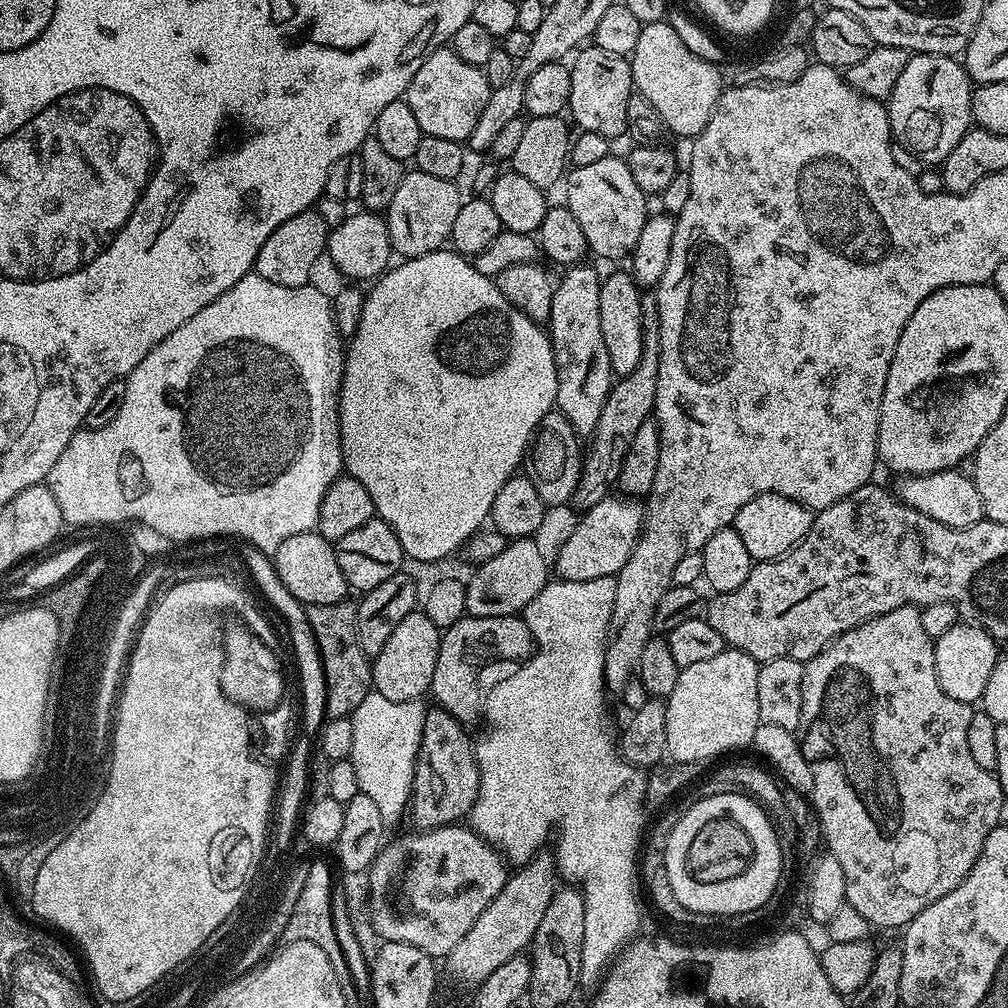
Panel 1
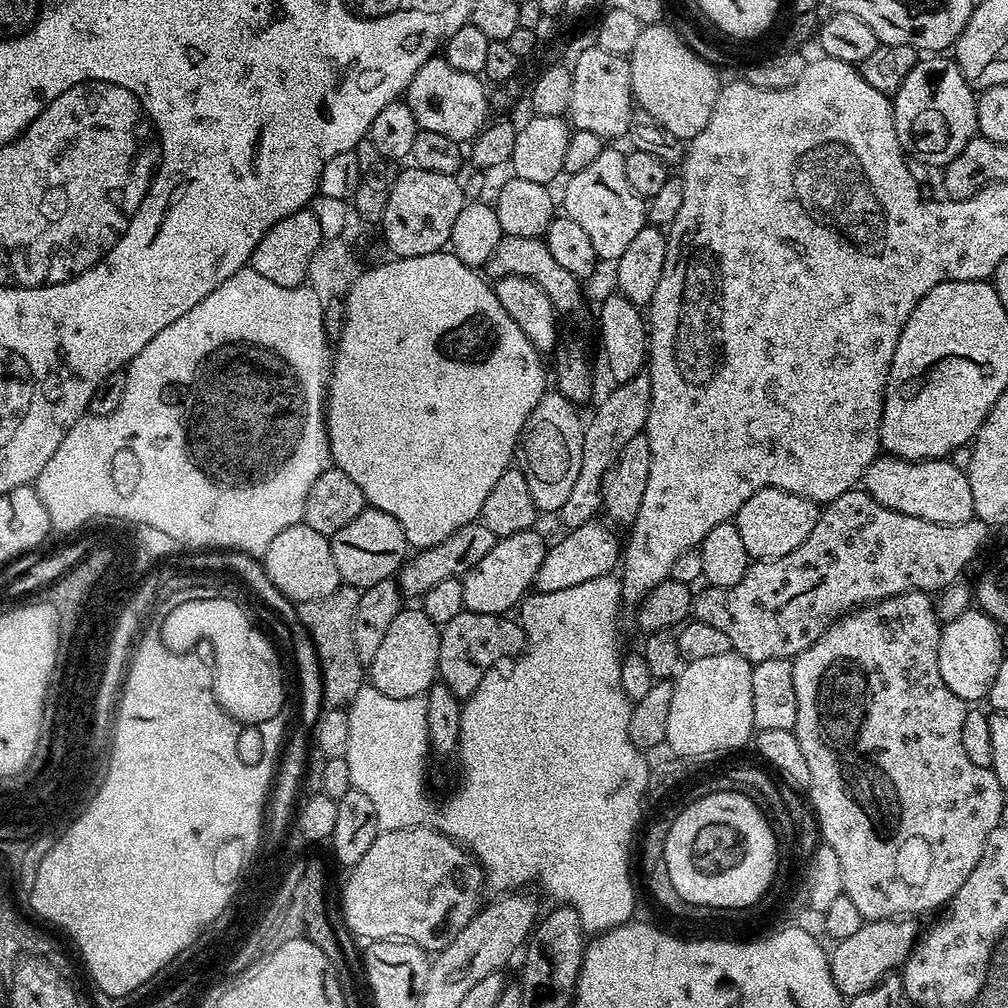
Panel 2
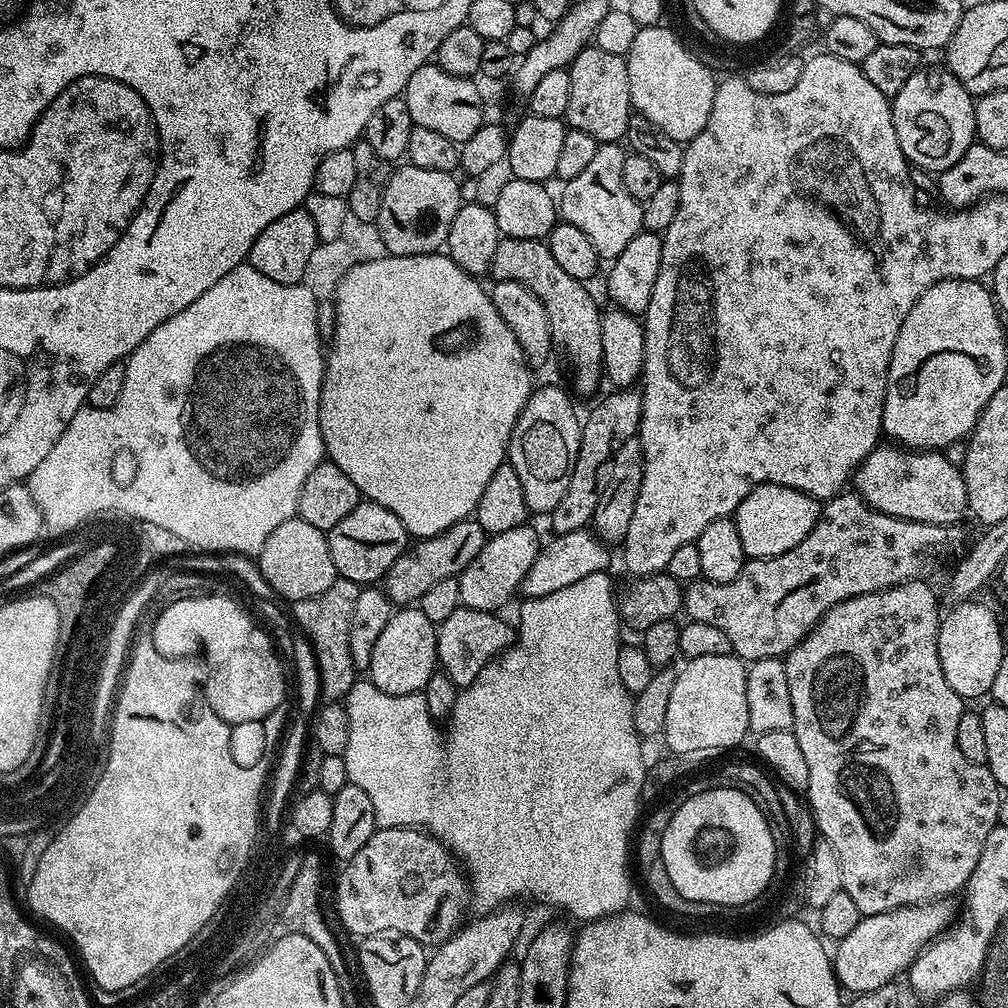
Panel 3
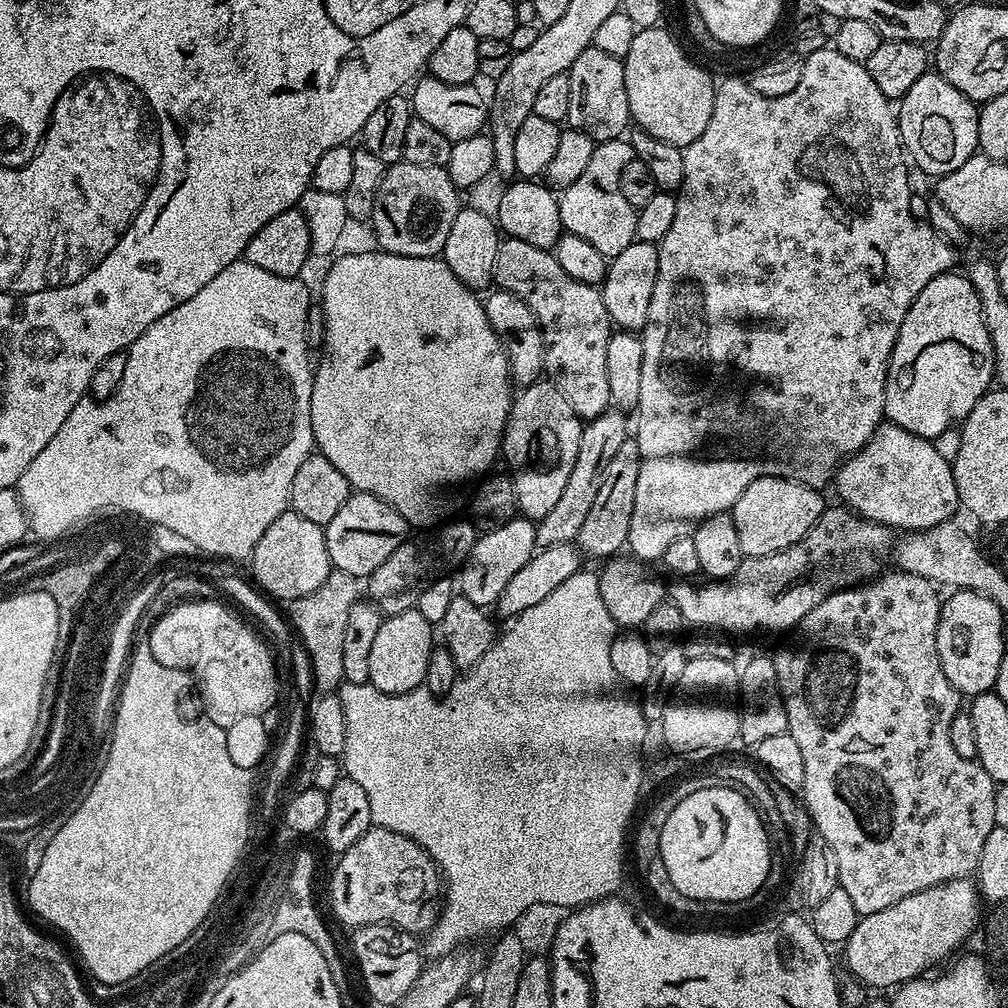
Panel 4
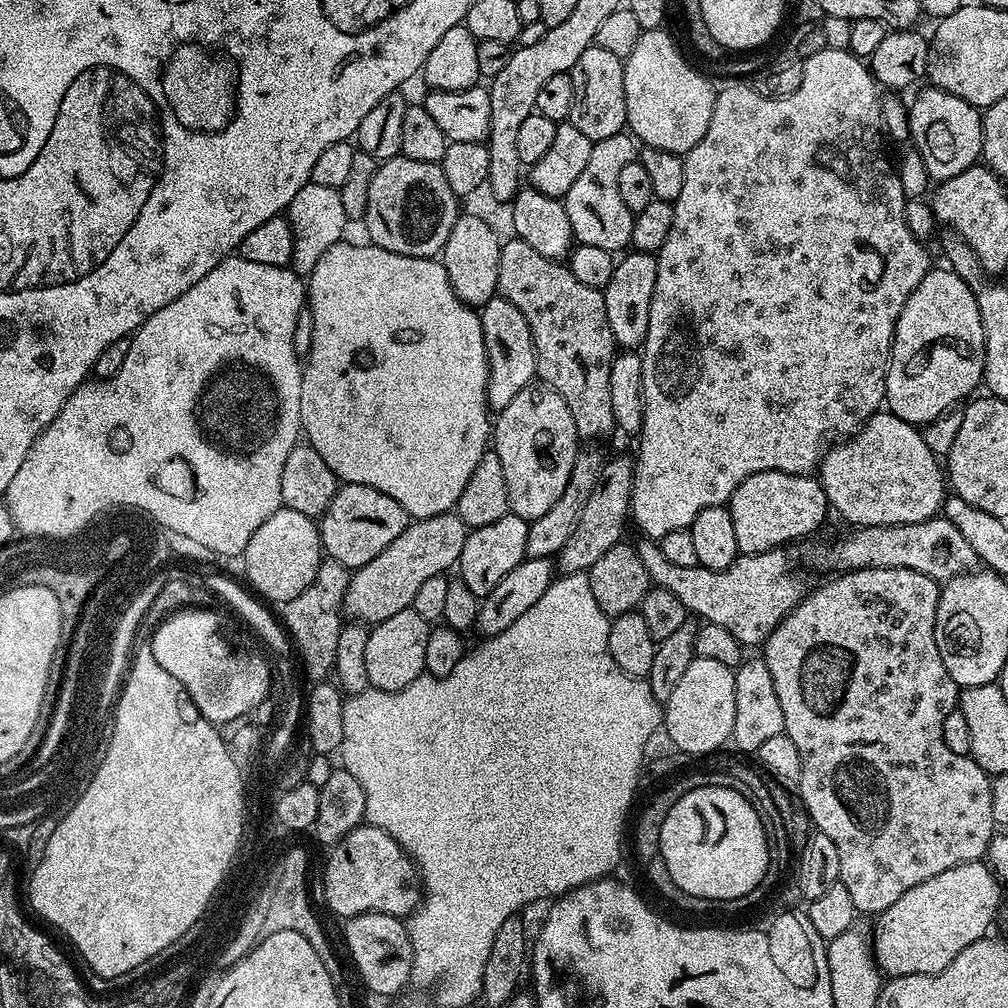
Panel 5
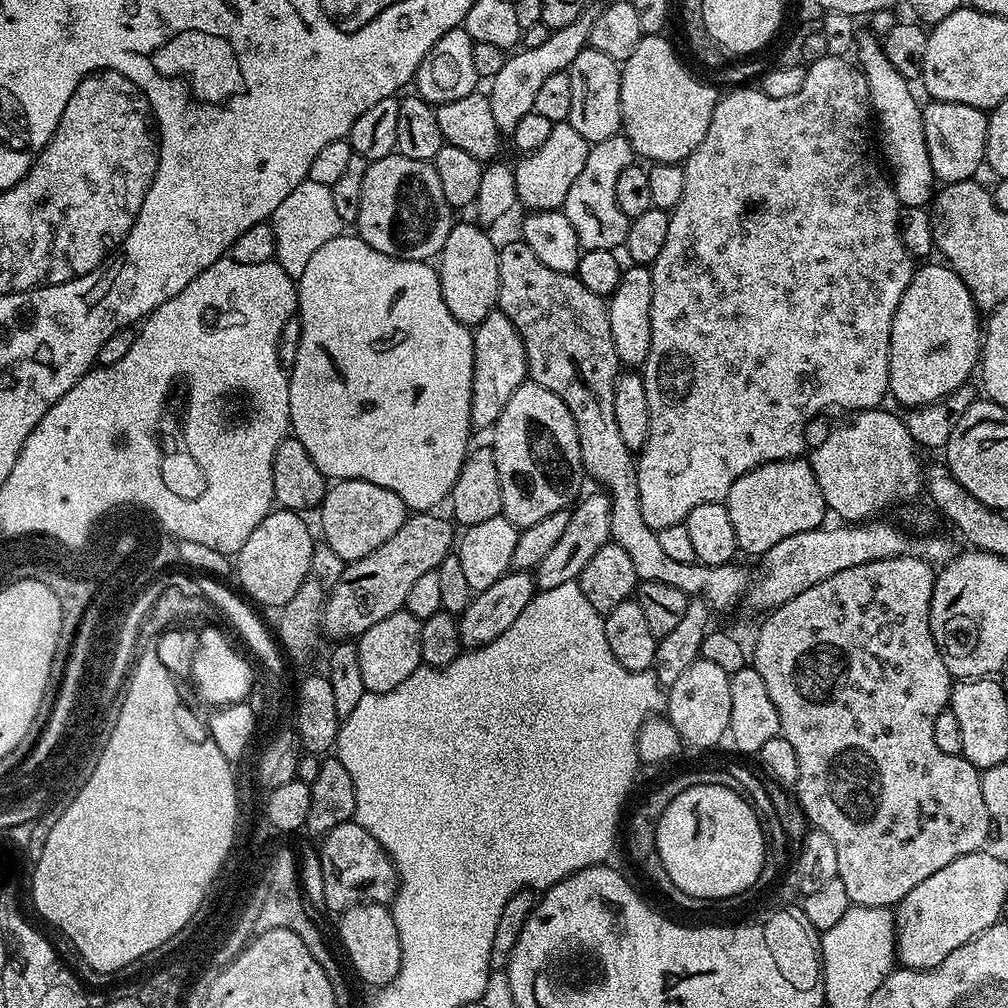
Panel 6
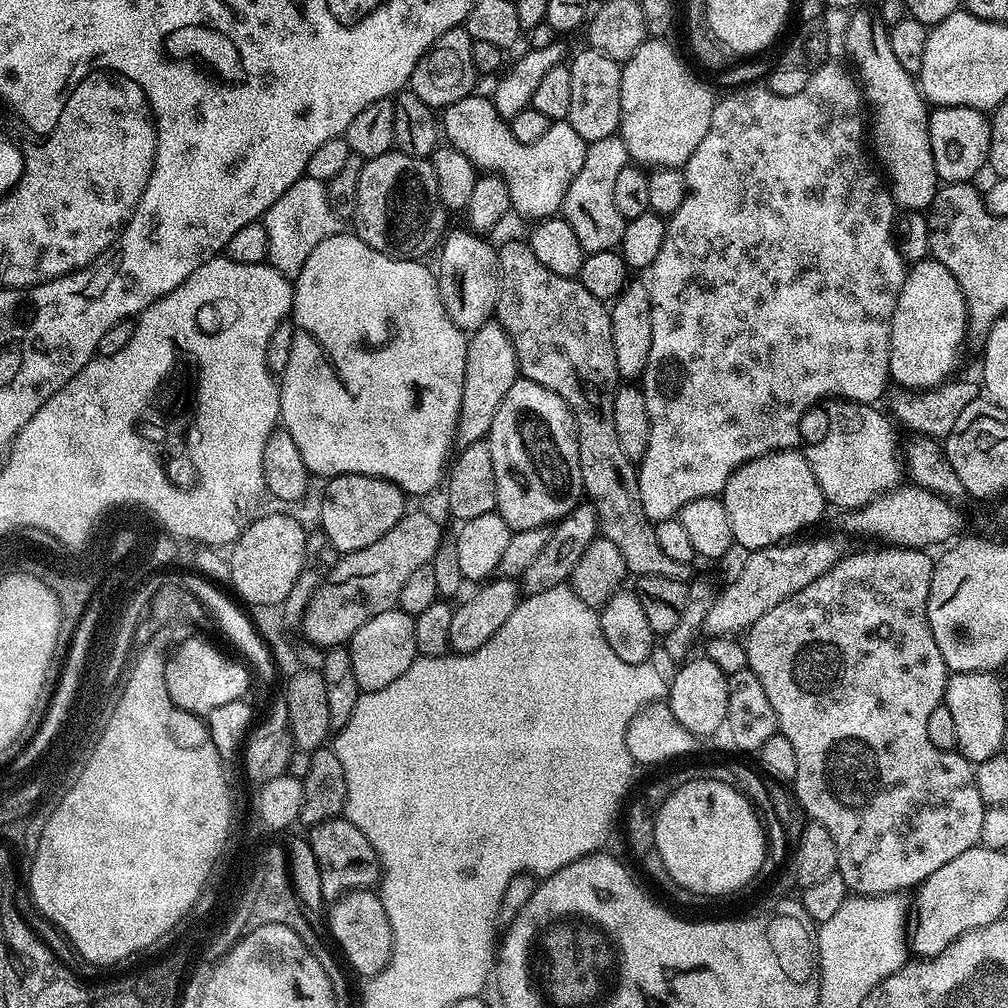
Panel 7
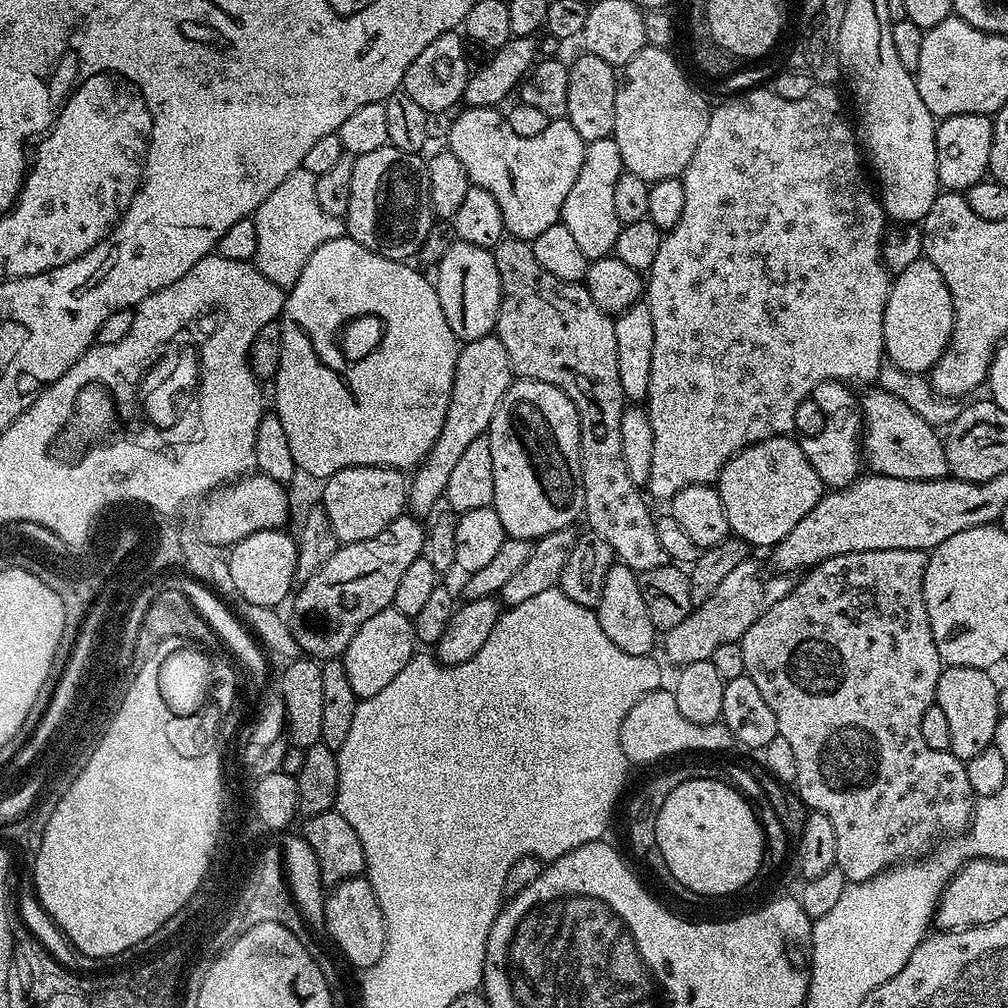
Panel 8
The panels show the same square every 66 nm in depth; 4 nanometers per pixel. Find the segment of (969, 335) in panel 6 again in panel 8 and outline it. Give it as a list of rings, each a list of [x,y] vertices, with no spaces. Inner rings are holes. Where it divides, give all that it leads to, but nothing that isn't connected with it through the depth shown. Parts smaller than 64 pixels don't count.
[[[921,258],[894,276],[882,322],[884,350],[891,363],[906,372],[931,373],[950,342],[953,326],[954,302],[942,274],[938,274],[938,266]]]

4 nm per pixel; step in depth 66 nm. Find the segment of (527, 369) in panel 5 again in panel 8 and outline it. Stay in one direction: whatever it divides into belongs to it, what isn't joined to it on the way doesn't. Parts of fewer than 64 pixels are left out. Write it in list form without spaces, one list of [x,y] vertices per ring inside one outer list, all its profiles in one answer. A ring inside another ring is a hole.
[[[495,334],[469,340],[461,347],[458,362],[454,366],[454,386],[442,434],[438,434],[434,446],[428,451],[427,458],[410,476],[407,507],[417,517],[424,518],[436,503],[441,503],[446,482],[450,482],[450,474],[454,471],[458,458],[462,458],[466,446],[470,446],[474,438],[487,433],[494,418],[494,410],[498,410],[498,402],[502,402],[502,394],[506,394],[513,379],[512,363],[508,361],[506,346],[502,346],[502,342]]]

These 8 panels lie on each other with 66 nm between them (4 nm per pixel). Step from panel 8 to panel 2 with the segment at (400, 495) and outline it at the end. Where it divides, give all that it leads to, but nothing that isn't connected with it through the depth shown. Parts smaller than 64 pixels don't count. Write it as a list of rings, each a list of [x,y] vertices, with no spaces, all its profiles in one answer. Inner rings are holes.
[[[365,506],[358,518],[342,526],[330,539],[341,581],[361,590],[393,579],[410,556],[410,545],[402,526],[398,526],[398,518],[371,506]]]

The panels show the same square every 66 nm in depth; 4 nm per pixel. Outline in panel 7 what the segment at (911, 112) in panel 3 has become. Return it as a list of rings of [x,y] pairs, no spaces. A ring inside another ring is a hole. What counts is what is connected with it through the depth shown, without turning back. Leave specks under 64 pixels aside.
[[[950,106],[931,109],[928,117],[930,150],[934,154],[934,170],[945,184],[966,184],[975,181],[976,175],[988,164],[990,138],[994,135],[994,124],[979,108]]]

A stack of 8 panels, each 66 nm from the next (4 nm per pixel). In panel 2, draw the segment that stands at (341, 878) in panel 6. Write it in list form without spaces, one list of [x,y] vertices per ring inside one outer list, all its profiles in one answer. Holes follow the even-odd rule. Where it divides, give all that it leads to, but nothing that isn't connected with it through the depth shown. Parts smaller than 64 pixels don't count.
[[[431,826],[389,828],[380,831],[374,838],[374,843],[370,846],[370,850],[366,850],[365,857],[357,862],[357,864],[351,865],[349,872],[352,873],[345,878],[344,889],[340,892],[340,908],[344,911],[344,920],[342,920],[343,927],[350,929],[353,936],[364,942],[390,940],[393,938],[398,940],[408,940],[412,944],[417,944],[419,948],[424,949],[424,951],[429,954],[438,953],[446,946],[450,946],[450,942],[454,942],[456,935],[459,934],[472,919],[474,919],[476,913],[479,912],[482,907],[480,891],[485,891],[486,888],[484,870],[477,864],[475,856],[473,856],[464,845],[456,843],[455,840],[451,840],[448,836],[444,836]]]

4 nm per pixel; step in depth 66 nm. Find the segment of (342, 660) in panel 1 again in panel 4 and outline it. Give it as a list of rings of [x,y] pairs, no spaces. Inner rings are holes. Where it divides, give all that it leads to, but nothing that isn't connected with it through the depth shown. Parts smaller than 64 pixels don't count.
[[[333,568],[331,574],[314,590],[314,594],[306,594],[302,598],[291,601],[287,605],[286,619],[291,631],[298,637],[299,643],[308,652],[312,663],[314,688],[320,694],[332,694],[345,683],[342,668],[342,646],[346,631],[346,621],[350,618],[350,606],[354,606],[362,598],[361,577],[346,574],[346,570]]]

